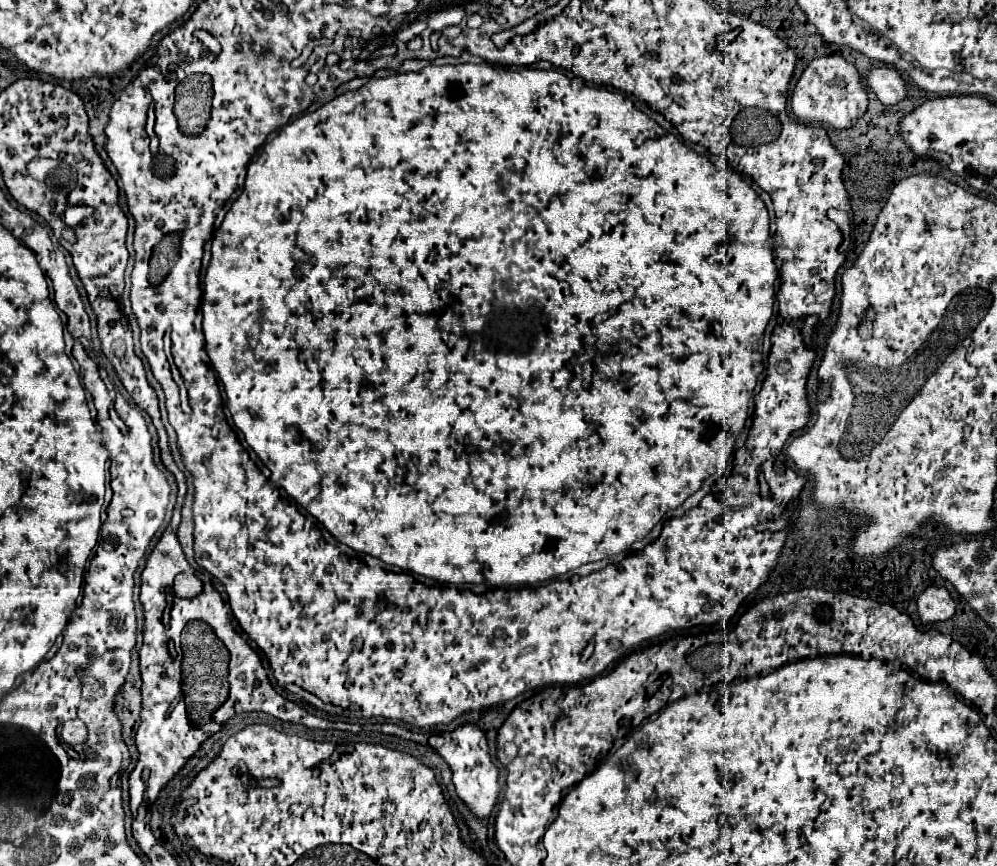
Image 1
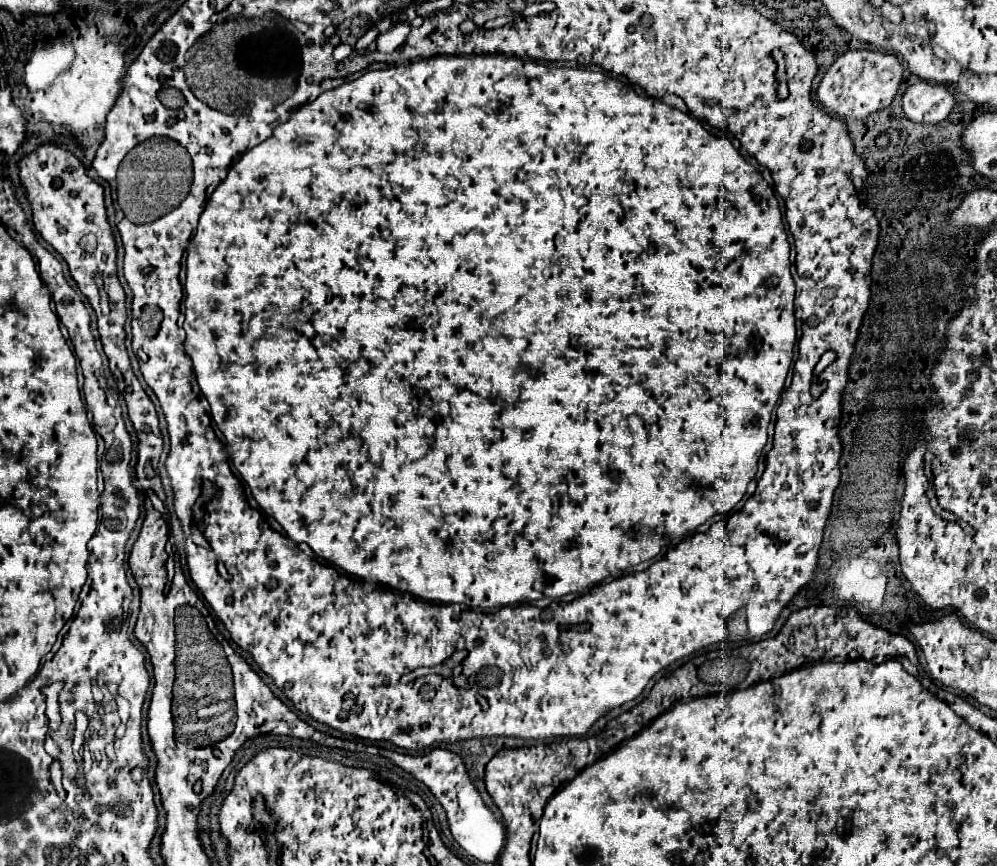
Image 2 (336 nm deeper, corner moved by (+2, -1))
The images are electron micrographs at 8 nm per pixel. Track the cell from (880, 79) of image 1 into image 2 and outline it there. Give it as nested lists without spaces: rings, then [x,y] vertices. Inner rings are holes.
[[[923,80],[911,84],[901,98],[901,108],[913,122],[941,122],[949,116],[953,104],[955,98],[945,86]]]

